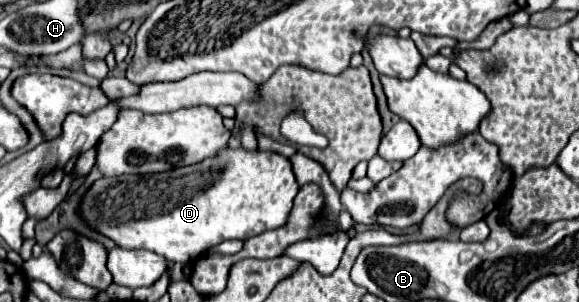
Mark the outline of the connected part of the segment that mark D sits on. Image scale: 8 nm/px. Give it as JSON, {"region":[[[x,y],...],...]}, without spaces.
{"region":[[[226,148],[214,158],[206,158],[192,166],[182,166],[170,172],[144,176],[102,176],[82,196],[78,214],[94,232],[110,238],[120,248],[148,248],[160,252],[168,262],[190,264],[202,252],[222,240],[248,240],[266,230],[286,224],[292,200],[298,194],[298,184],[288,158],[276,152],[248,152],[244,148]]]}

